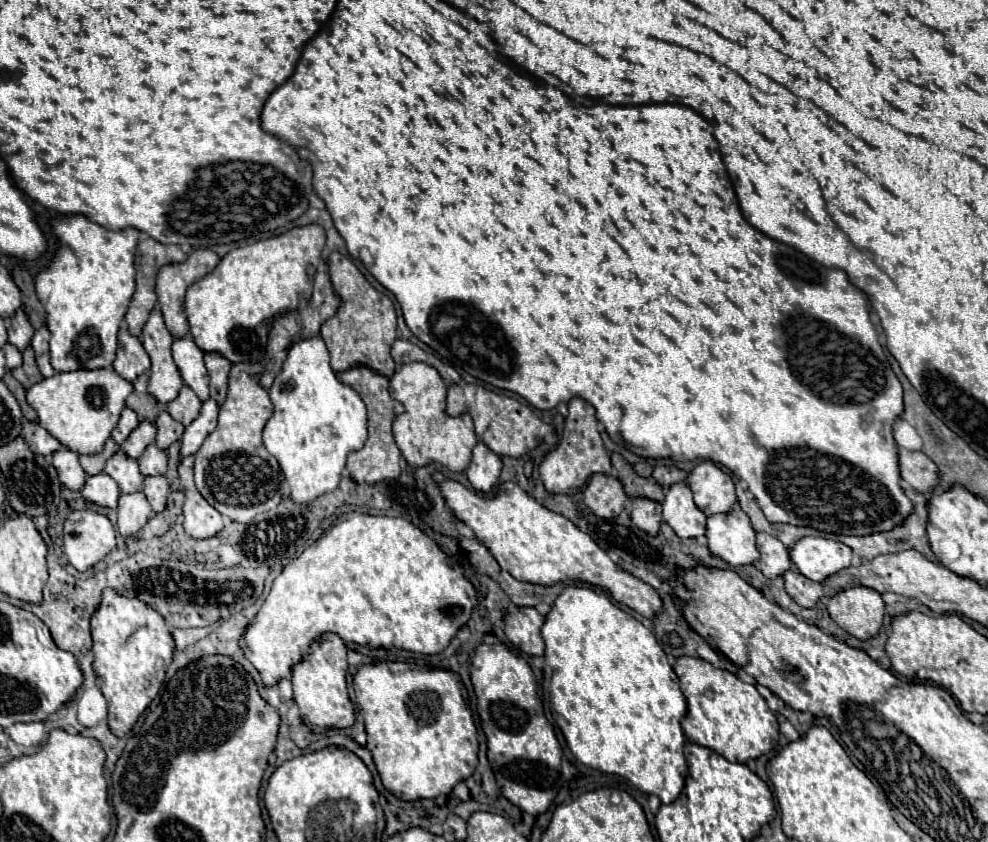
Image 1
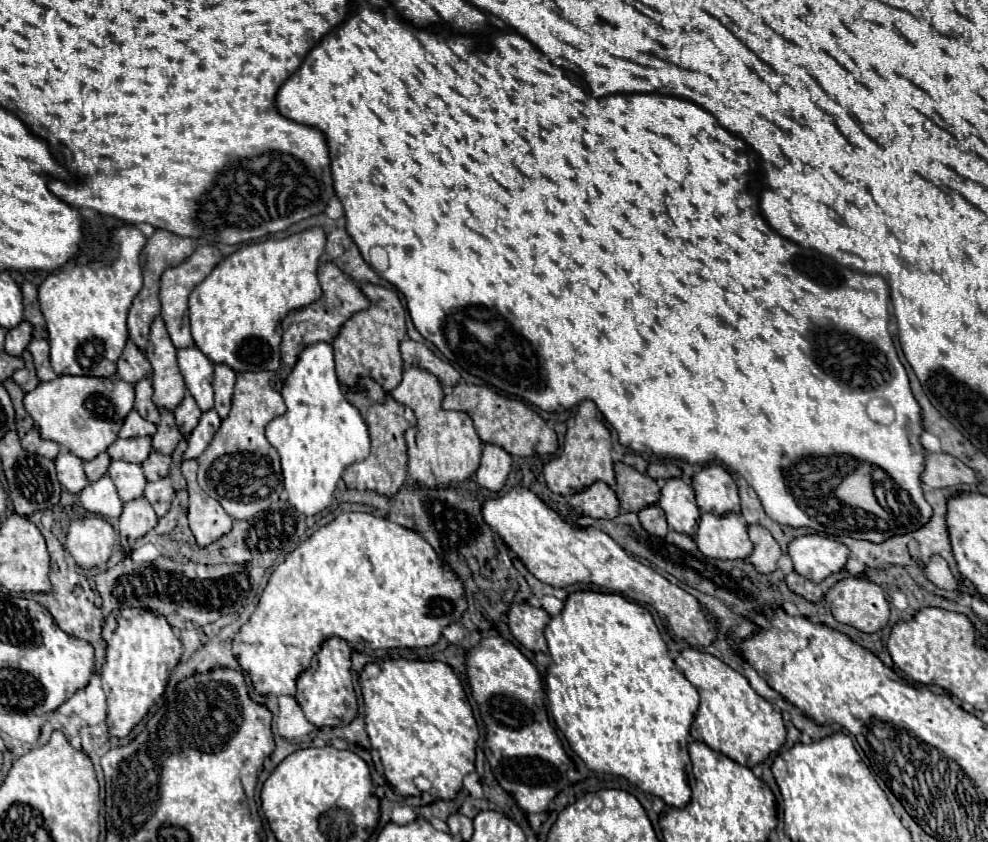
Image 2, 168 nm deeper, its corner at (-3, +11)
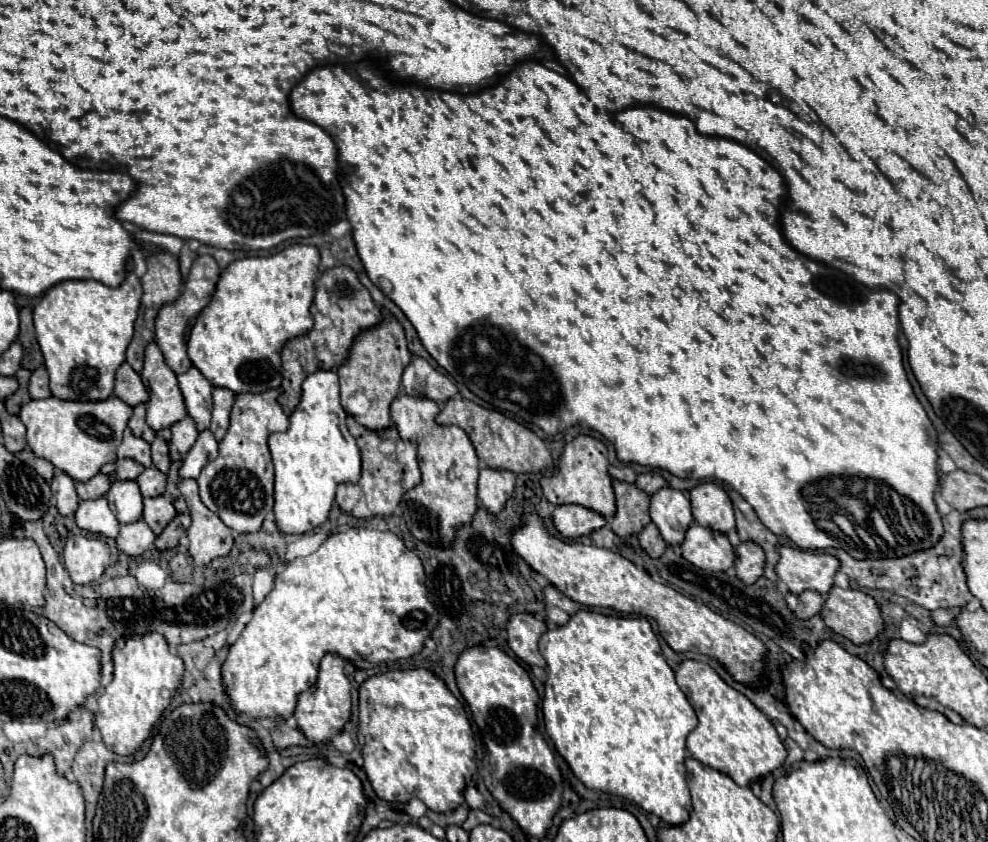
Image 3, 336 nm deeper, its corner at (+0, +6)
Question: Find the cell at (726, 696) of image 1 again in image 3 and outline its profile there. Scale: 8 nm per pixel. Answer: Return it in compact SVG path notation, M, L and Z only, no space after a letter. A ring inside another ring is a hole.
M692 659L682 661L676 671L676 683L686 693L700 721L686 741L690 757L728 775L740 787L748 787L752 781L758 781L782 767L786 761L786 749L770 719L742 693L726 685L710 665Z

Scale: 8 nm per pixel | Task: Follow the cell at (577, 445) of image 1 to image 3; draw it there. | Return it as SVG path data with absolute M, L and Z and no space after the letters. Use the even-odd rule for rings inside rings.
M580 435L572 443L568 443L562 451L560 463L558 463L558 473L552 477L544 477L540 481L544 497L552 505L582 505L586 509L596 511L598 515L612 519L616 513L616 503L614 503L614 491L612 491L612 479L608 475L608 449L600 439Z

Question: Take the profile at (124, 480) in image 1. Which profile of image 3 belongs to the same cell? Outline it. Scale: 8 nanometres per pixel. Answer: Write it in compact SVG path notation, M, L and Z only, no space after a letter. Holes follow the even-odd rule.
M112 481L112 487L106 495L110 509L114 511L120 525L128 525L132 521L142 519L142 495L136 481Z

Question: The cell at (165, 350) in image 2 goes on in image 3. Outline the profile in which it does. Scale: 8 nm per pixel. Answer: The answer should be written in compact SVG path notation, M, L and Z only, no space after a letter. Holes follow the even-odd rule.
M150 343L146 347L144 369L140 377L150 393L150 401L146 403L146 423L154 431L170 429L176 421L182 421L186 417L186 407L176 375L164 363L162 351L156 343Z

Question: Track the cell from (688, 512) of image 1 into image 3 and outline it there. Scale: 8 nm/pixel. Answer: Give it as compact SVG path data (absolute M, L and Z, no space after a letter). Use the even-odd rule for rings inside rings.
M662 487L652 495L650 517L652 523L660 529L664 541L670 545L682 543L686 529L694 521L690 501L682 491L676 491L672 487Z

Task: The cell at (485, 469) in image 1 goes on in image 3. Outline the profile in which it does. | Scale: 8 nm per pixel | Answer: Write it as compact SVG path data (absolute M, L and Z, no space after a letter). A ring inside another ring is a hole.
M482 469L478 479L478 497L492 515L498 515L510 495L514 493L516 475L510 471L494 471L494 469Z

